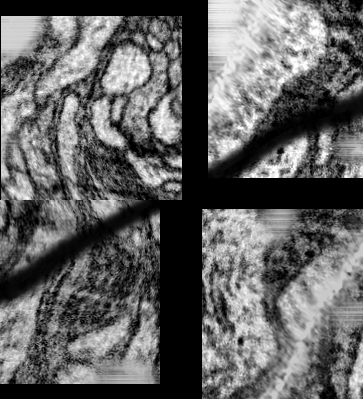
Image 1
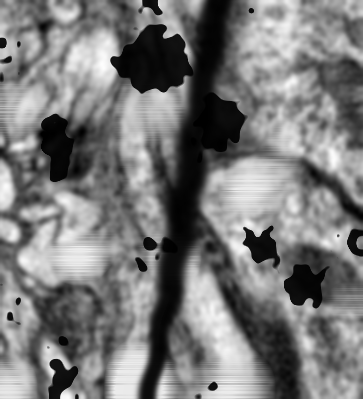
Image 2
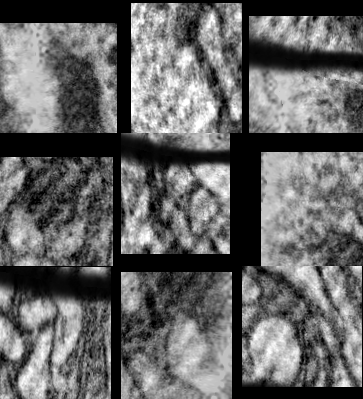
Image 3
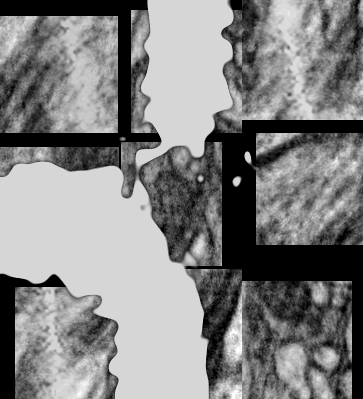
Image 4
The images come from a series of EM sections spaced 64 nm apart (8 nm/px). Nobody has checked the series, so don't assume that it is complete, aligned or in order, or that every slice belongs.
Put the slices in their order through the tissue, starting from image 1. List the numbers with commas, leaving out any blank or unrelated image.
1, 4, 2, 3

